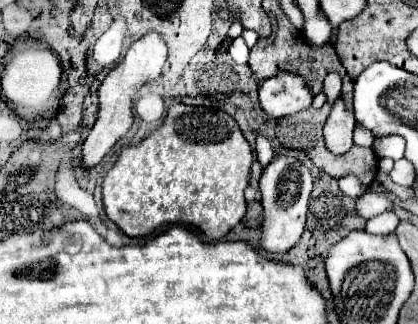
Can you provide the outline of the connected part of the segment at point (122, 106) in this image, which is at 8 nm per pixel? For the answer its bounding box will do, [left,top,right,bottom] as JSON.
[83,34,167,170]

